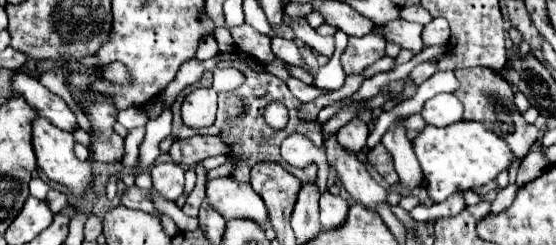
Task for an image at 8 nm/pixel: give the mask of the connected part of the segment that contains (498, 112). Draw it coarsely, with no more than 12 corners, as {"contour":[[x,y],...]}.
{"contour":[[490,68],[456,72],[462,118],[482,122],[522,160],[538,140]]}

